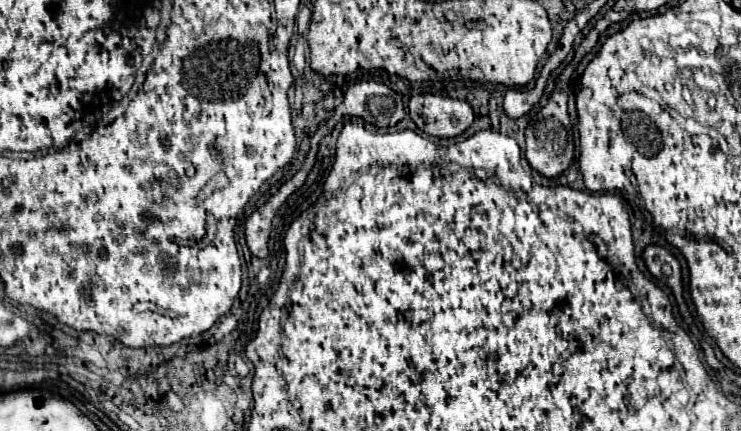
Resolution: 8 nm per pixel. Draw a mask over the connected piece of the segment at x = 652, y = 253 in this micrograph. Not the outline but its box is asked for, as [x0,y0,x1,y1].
[642,244,680,280]

